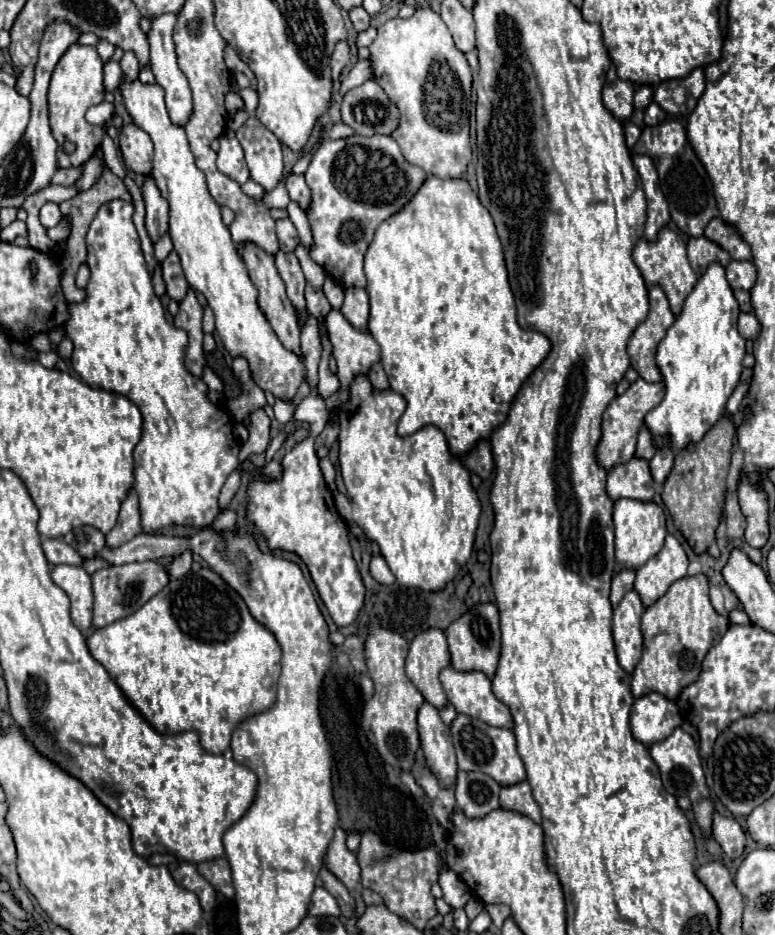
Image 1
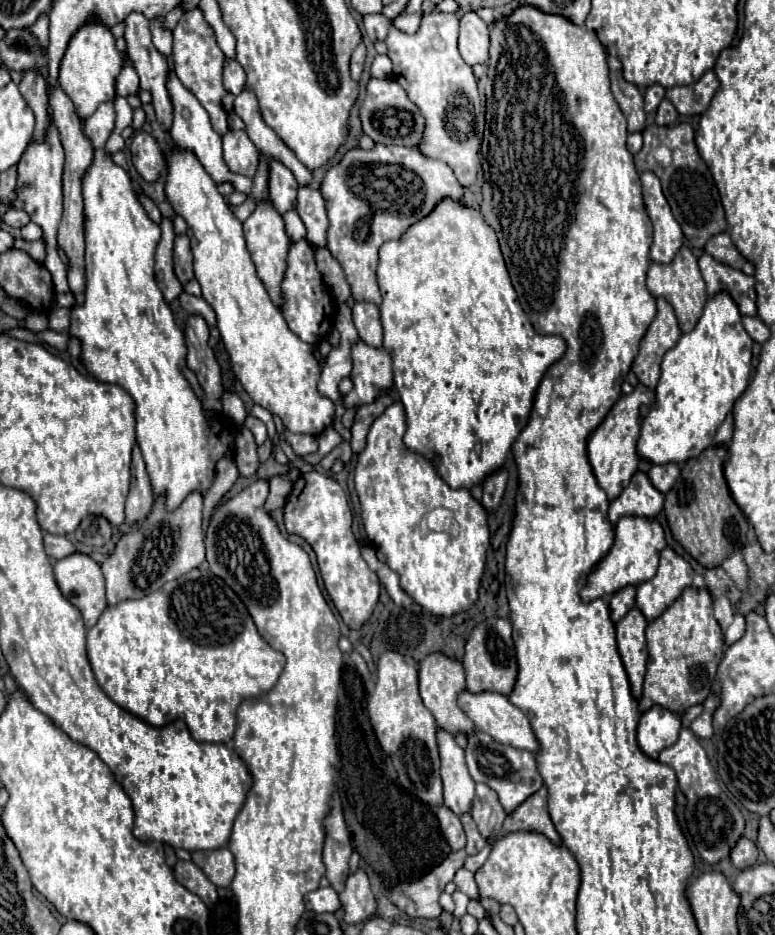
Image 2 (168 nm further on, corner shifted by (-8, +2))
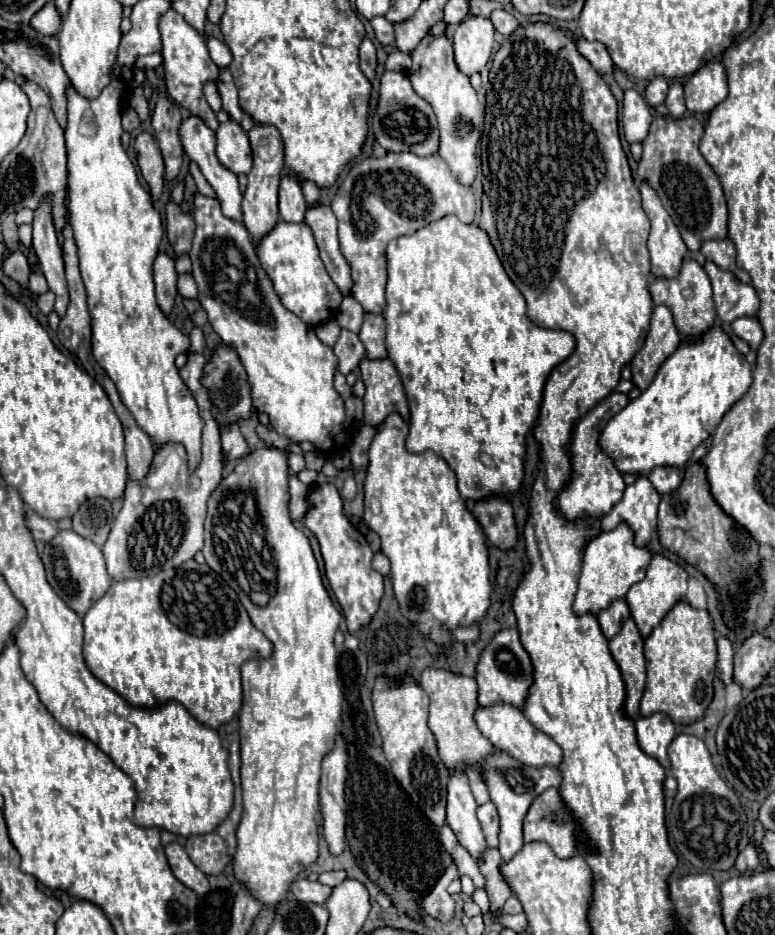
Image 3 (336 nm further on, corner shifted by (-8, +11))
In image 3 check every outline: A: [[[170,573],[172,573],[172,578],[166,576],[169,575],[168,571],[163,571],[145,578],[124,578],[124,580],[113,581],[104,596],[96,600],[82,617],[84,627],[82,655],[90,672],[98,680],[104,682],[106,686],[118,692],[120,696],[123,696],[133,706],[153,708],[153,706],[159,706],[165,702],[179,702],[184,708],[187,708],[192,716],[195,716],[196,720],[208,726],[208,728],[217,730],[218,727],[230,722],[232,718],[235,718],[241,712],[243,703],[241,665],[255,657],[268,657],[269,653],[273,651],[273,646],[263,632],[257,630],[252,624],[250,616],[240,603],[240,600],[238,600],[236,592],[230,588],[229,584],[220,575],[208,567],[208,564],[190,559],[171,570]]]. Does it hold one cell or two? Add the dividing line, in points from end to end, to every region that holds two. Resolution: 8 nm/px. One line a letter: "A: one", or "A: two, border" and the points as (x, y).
A: one

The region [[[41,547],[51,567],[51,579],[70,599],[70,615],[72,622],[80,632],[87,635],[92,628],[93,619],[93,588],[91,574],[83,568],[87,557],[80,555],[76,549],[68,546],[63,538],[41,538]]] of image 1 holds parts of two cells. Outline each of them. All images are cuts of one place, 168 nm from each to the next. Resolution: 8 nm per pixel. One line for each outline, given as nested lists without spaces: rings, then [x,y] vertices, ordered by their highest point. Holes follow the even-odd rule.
[[[42,537],[41,547],[50,567],[60,564],[81,567],[87,561],[87,557],[80,555],[76,549],[68,546],[63,538]]]
[[[60,564],[51,567],[51,579],[70,599],[72,622],[87,635],[92,628],[93,588],[91,574],[81,567]]]

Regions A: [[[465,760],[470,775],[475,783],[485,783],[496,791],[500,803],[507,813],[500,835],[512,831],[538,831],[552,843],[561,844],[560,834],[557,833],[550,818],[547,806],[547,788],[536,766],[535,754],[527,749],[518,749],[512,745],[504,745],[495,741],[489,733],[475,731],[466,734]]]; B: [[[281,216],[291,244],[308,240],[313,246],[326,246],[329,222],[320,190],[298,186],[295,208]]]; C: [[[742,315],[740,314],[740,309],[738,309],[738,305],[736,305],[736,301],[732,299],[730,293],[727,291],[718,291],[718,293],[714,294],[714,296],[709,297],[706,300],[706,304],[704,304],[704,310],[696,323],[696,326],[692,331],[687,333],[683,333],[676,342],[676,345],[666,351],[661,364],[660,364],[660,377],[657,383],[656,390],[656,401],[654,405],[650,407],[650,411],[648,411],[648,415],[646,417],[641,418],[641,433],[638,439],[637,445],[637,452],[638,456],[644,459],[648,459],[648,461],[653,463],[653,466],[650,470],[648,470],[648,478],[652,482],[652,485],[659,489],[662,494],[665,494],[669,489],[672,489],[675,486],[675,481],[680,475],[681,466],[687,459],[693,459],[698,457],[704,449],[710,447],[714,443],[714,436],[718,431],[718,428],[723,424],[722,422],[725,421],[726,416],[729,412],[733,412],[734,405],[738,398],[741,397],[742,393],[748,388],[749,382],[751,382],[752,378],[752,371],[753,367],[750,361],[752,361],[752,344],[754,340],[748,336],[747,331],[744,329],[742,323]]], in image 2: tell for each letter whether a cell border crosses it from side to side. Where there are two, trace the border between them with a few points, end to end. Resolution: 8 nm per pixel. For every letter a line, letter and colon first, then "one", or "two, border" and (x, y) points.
A: two, border (542, 785), (525, 798), (507, 814)
B: two, border (295, 207), (299, 218), (305, 226), (305, 237), (307, 239)
C: two, border (653, 464), (674, 461), (681, 465)

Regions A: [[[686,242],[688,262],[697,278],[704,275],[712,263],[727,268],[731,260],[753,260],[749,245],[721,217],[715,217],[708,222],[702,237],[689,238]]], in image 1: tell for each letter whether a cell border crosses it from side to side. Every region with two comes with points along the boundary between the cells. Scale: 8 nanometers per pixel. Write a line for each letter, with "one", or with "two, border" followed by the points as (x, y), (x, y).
A: two, border (702, 236), (715, 242), (731, 259)

